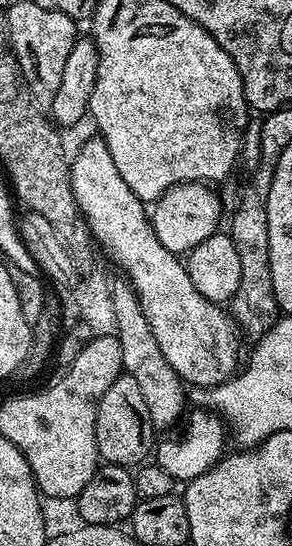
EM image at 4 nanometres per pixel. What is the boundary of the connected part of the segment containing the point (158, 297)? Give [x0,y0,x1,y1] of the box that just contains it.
[70,135,240,387]

